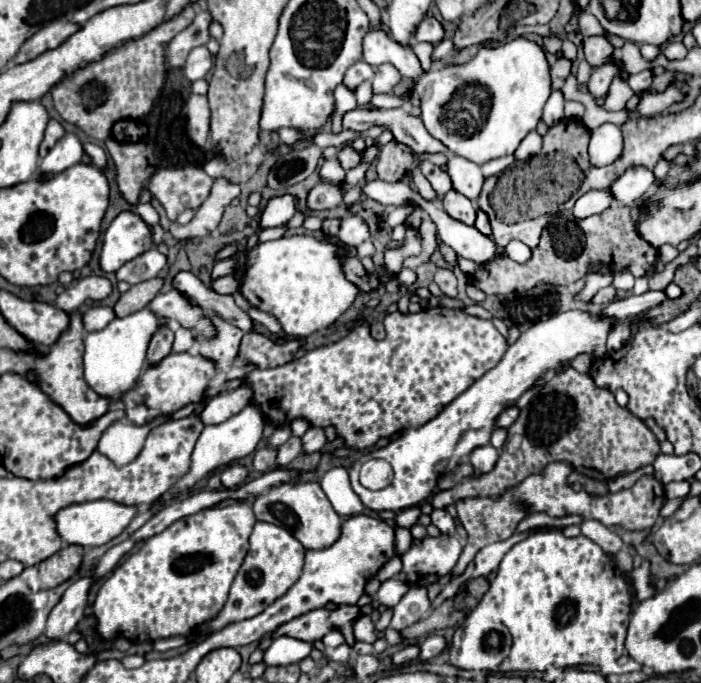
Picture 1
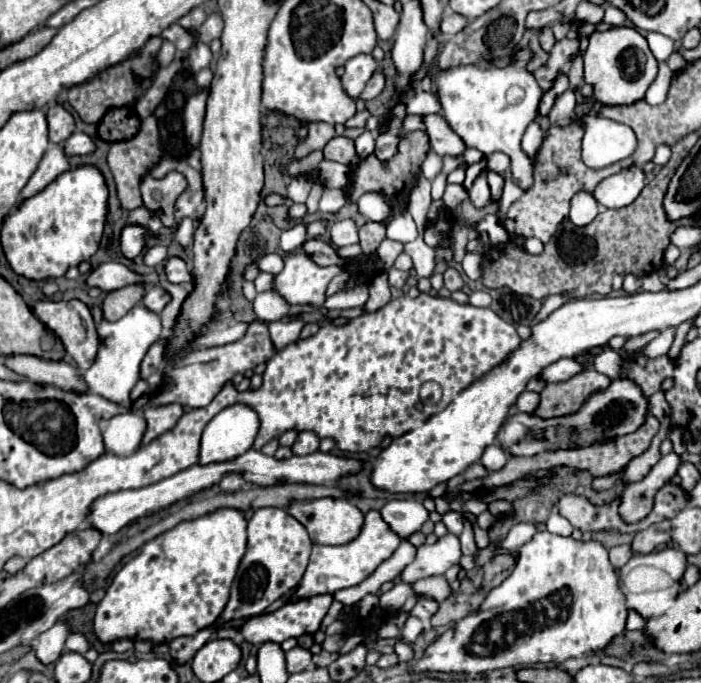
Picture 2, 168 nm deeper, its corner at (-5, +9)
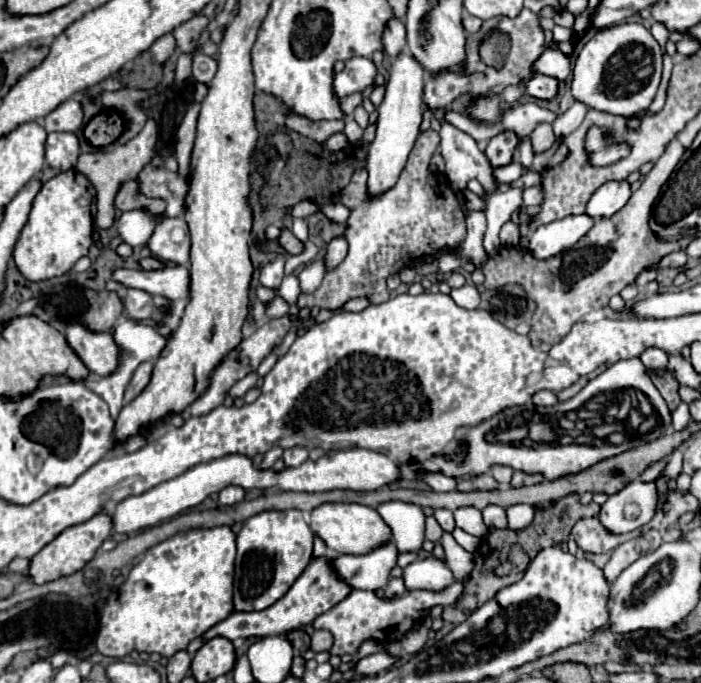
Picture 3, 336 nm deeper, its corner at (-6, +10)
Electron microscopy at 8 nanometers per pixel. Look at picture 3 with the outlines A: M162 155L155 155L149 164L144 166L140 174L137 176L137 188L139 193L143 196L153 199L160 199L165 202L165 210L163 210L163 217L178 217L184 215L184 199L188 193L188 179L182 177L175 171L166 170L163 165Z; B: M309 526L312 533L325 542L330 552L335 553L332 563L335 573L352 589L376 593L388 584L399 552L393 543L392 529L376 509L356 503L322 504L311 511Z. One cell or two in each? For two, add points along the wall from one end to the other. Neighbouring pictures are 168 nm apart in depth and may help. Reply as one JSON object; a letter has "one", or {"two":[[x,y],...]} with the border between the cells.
{"A":"one","B":{"two":[[392,542],[387,542],[368,553],[336,555]]}}

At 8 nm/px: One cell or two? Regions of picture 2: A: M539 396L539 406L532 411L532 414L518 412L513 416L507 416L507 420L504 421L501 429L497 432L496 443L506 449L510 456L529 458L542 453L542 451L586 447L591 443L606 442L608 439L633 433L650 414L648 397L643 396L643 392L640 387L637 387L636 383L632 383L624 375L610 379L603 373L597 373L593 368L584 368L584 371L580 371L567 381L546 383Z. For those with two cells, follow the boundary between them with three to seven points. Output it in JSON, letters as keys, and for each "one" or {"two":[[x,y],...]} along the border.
{"A":{"two":[[612,379],[602,390],[593,392],[572,414],[550,418],[532,414]]}}

